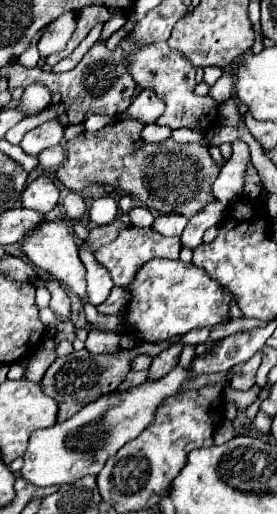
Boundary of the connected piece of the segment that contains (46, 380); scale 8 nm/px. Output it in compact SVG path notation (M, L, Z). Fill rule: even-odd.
M164 341L164 345L162 343L142 343L142 345L132 347L132 349L118 349L116 353L102 353L102 355L92 355L88 349L82 349L82 351L74 351L70 355L66 355L66 357L58 357L48 367L48 371L44 373L44 377L40 381L42 391L58 403L56 421L66 421L76 411L80 411L84 405L96 401L102 395L108 395L110 391L116 391L118 385L126 379L132 361L138 355L154 357L154 355L158 355L158 351L166 349L170 345L172 343L168 343L168 341Z

